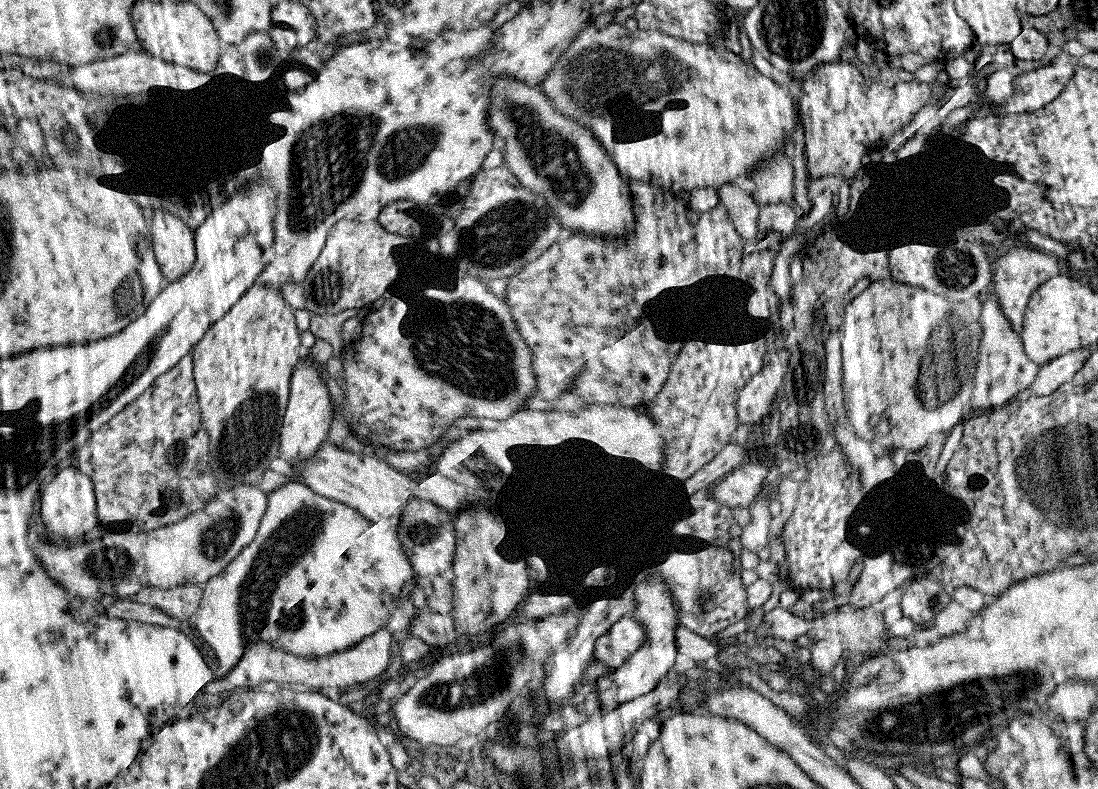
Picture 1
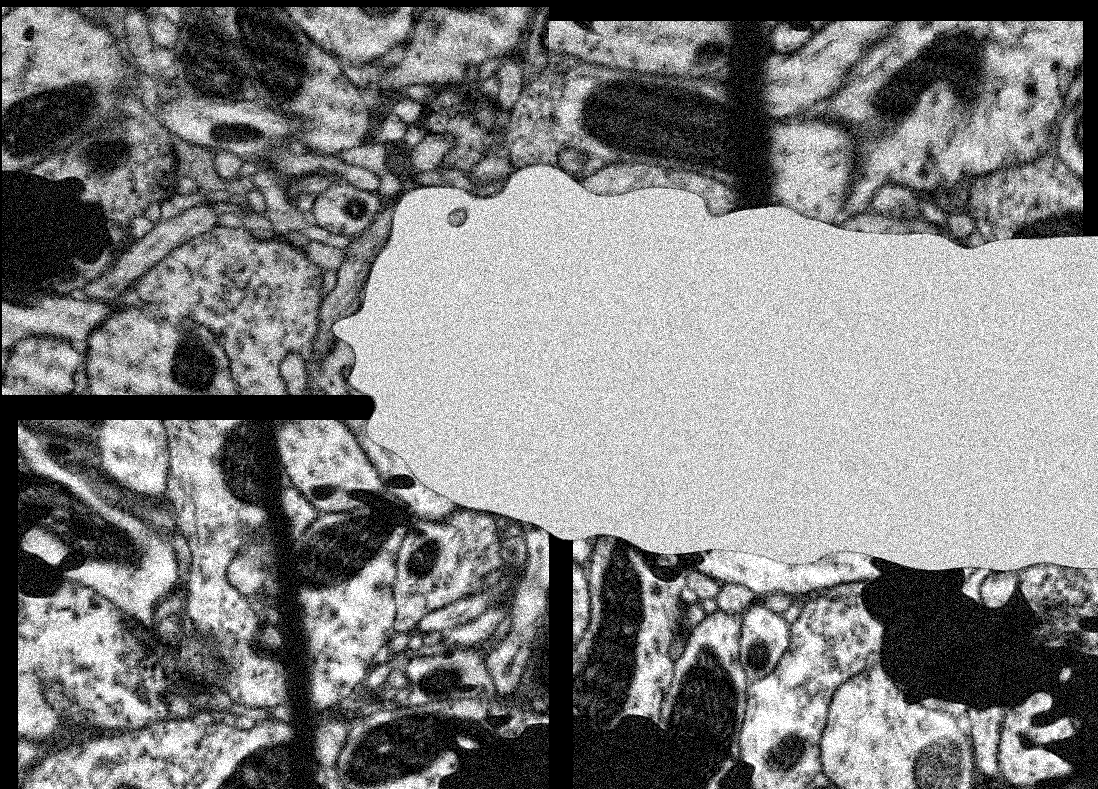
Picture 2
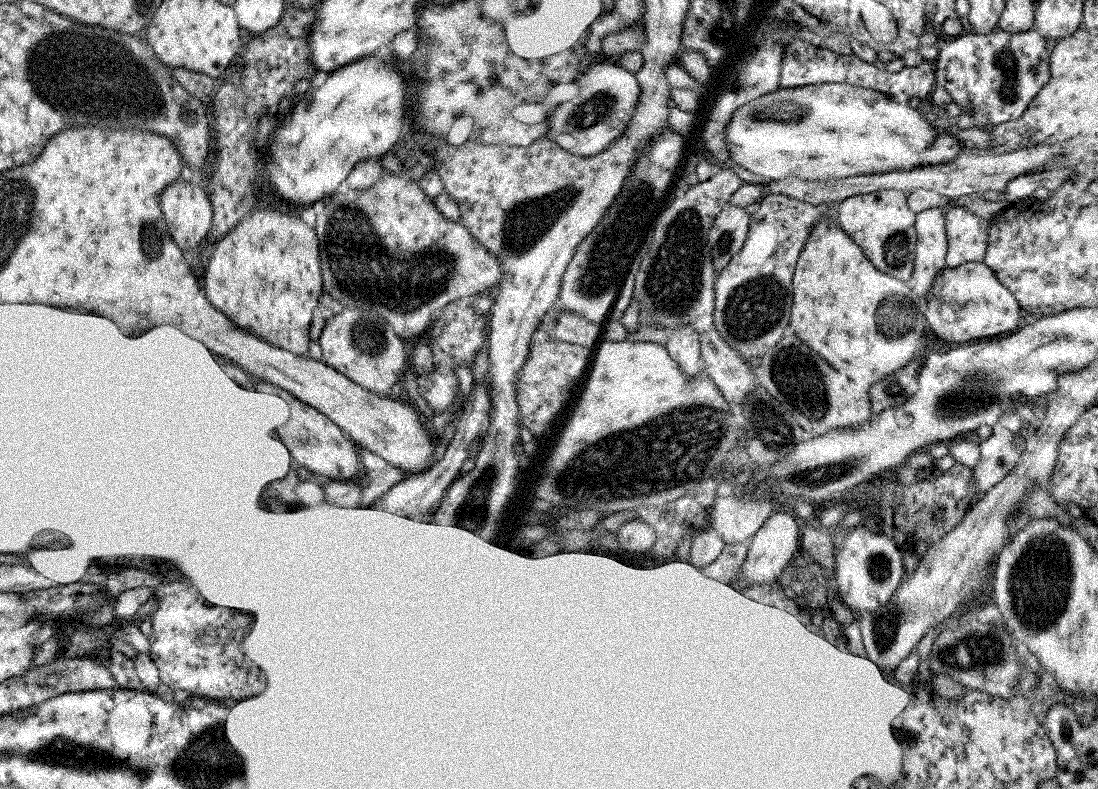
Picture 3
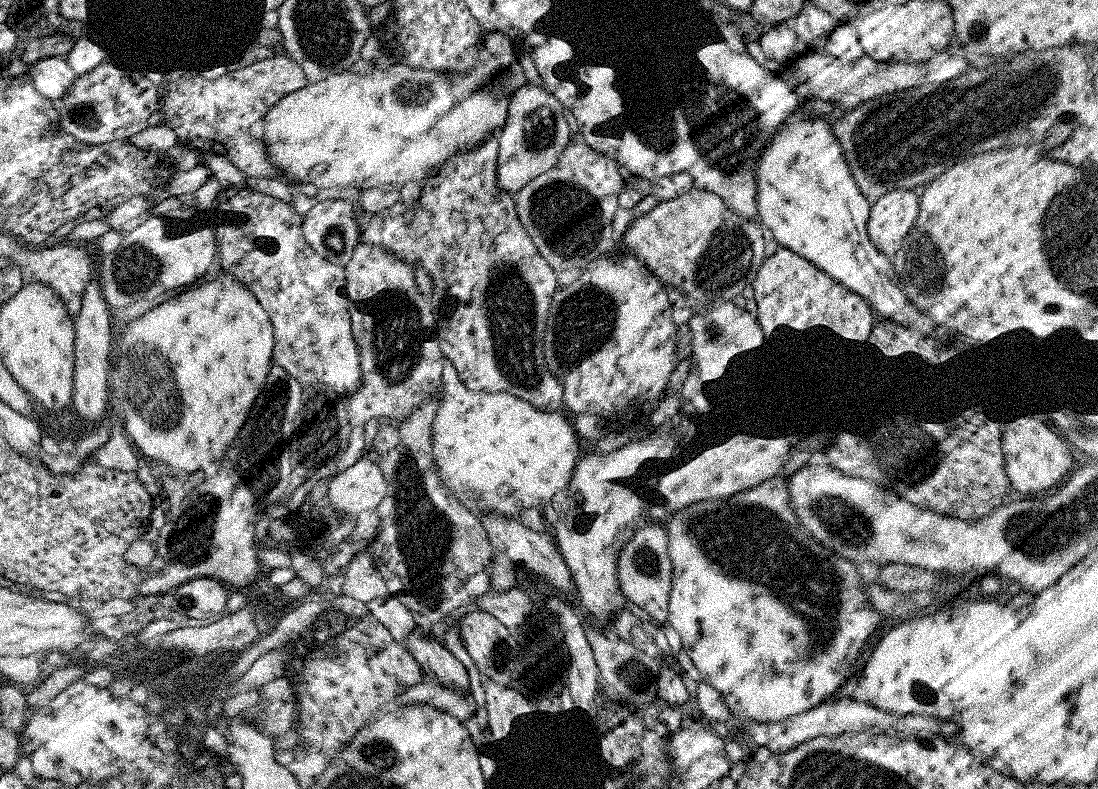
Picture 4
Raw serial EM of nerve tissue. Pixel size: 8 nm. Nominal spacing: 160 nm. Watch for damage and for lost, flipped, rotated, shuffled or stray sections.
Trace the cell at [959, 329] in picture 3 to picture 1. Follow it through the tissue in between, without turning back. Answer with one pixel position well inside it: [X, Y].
[1063, 316]

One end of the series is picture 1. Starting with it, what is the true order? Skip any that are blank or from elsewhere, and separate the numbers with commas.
1, 4, 2, 3

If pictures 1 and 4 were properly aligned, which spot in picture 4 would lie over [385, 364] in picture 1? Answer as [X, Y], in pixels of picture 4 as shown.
[654, 351]

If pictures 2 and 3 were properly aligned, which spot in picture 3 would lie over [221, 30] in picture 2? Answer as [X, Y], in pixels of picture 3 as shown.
[759, 373]

